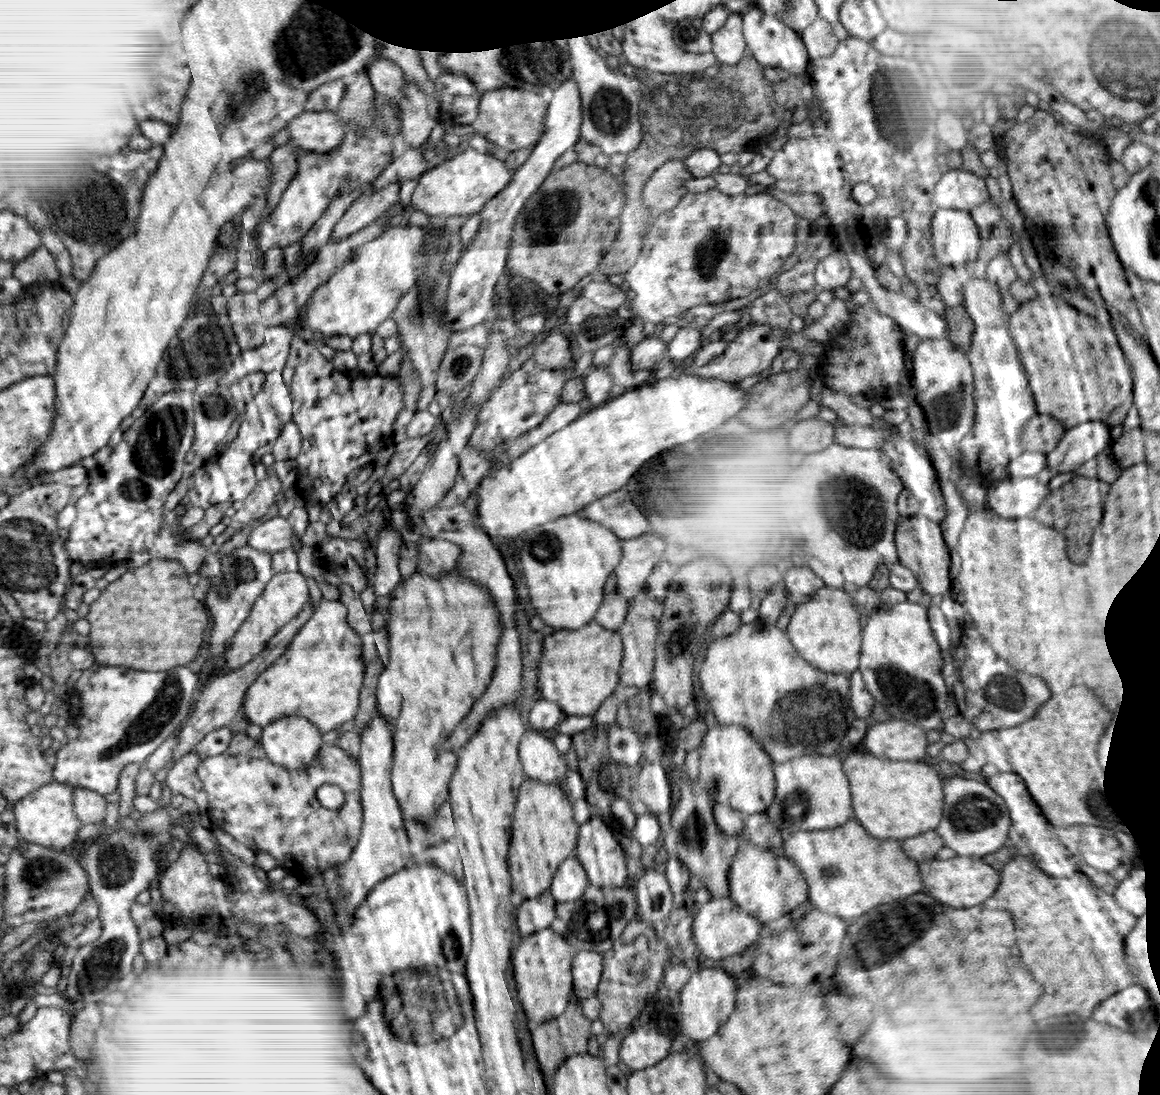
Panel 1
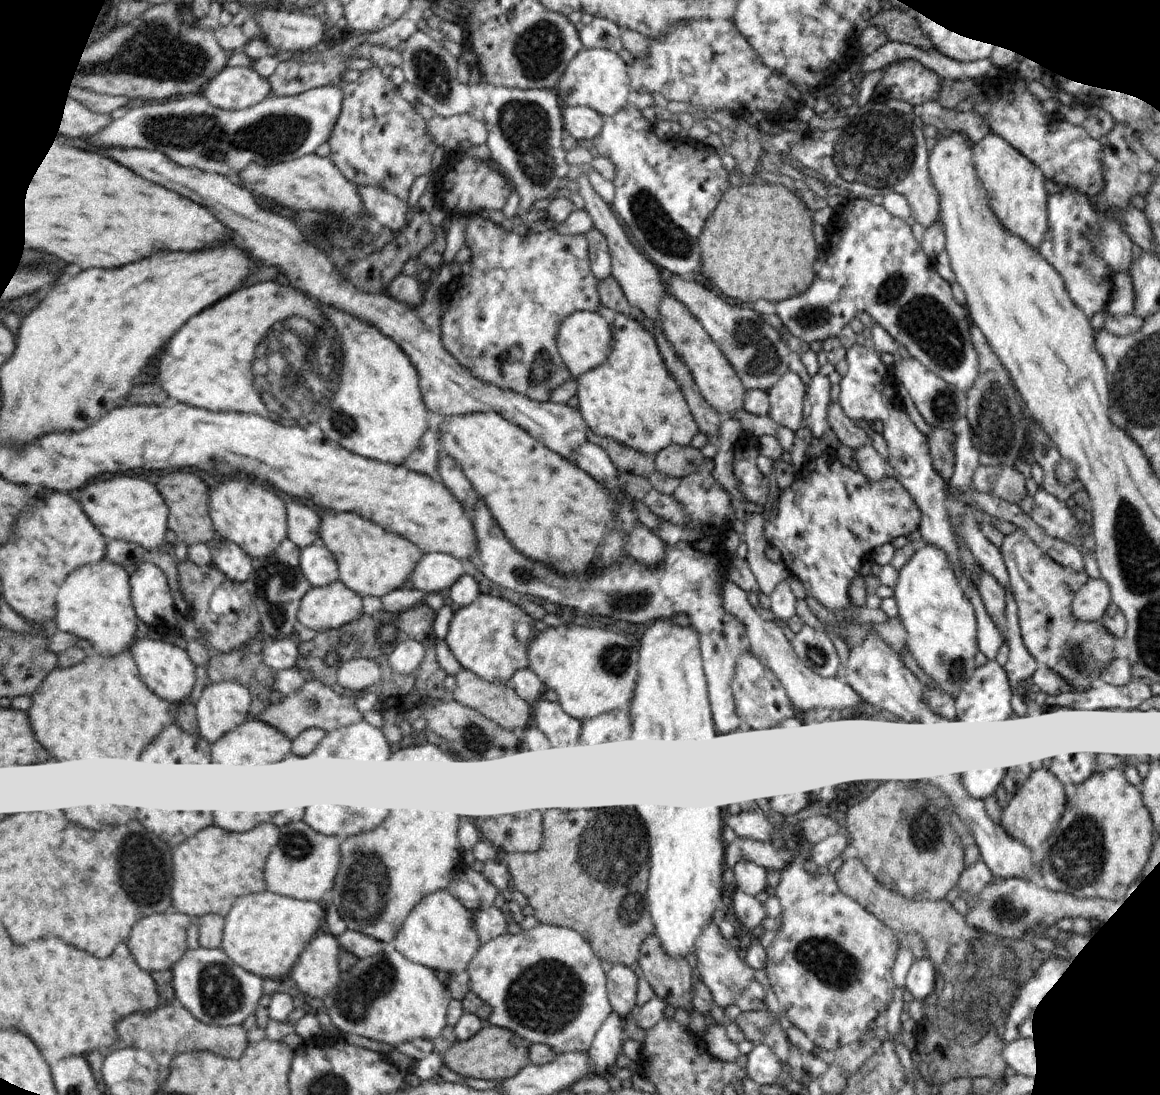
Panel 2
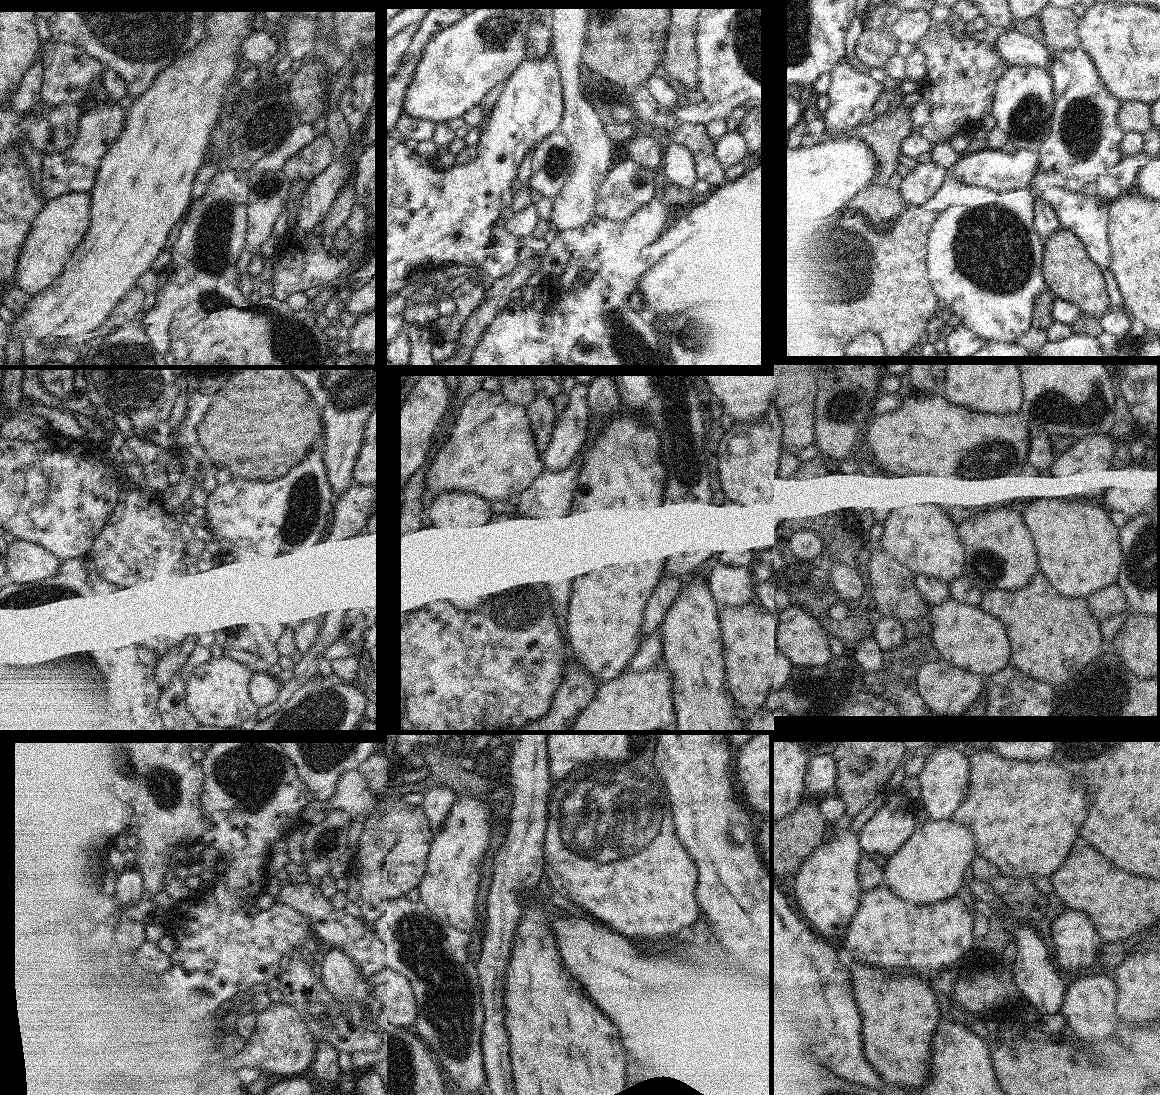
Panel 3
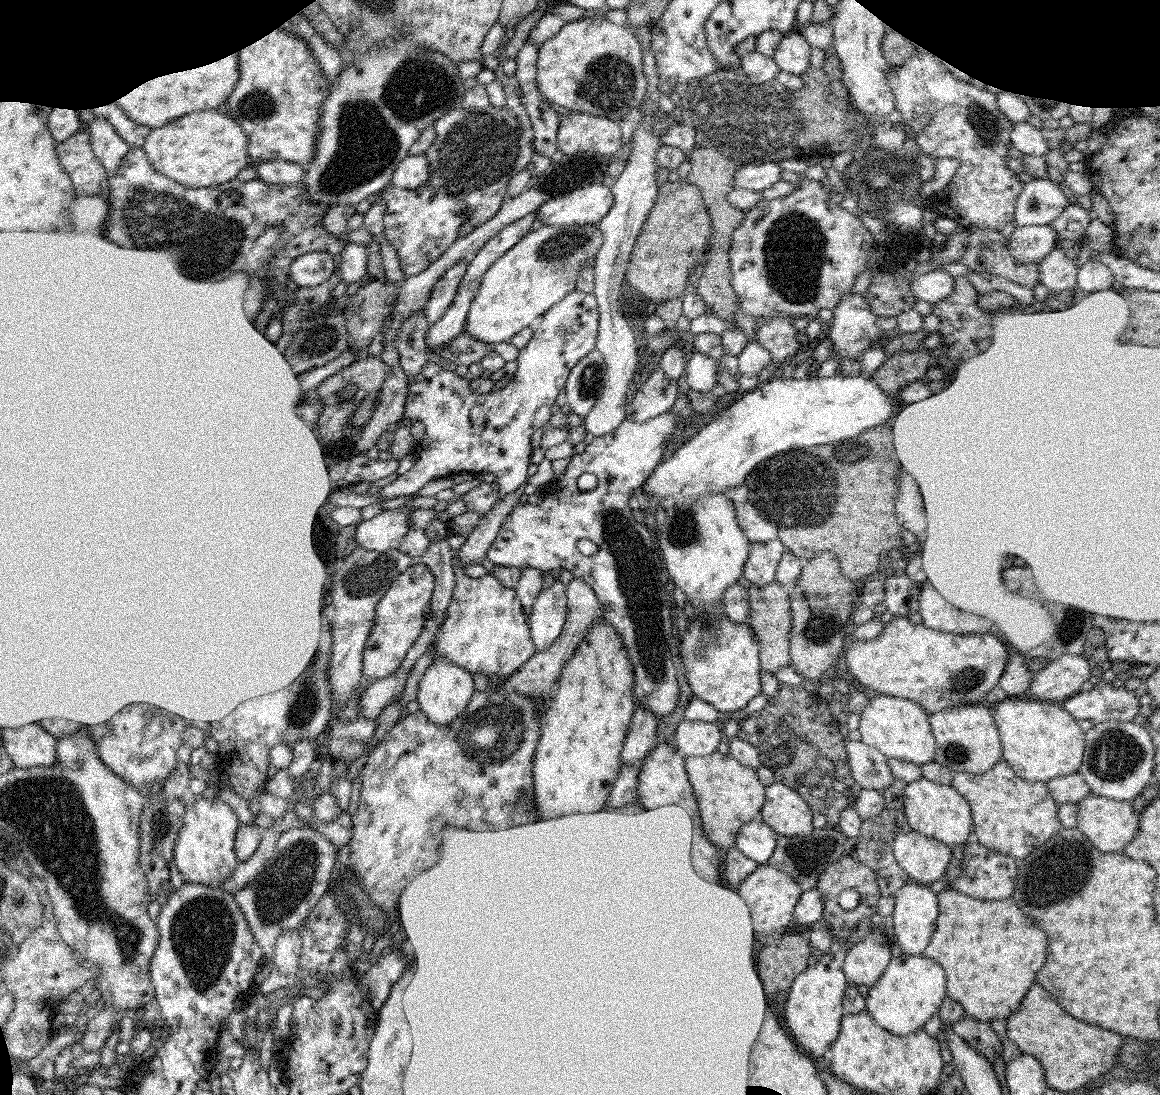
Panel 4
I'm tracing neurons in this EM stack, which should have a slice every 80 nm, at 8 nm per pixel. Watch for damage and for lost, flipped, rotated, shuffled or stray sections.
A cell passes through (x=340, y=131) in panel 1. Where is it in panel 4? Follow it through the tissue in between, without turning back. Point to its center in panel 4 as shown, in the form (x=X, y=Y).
(x=416, y=170)

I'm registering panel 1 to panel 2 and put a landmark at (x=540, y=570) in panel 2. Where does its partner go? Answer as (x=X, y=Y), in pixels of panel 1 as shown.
(x=497, y=650)

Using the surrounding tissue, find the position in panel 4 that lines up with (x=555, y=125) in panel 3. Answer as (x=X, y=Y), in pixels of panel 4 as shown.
(x=591, y=343)

